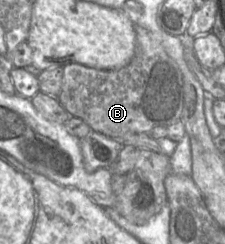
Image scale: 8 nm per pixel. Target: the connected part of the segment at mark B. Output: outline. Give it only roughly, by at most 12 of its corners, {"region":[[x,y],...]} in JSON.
{"region":[[134,25],[117,70],[63,66],[58,100],[121,141],[181,121],[183,76]]}

